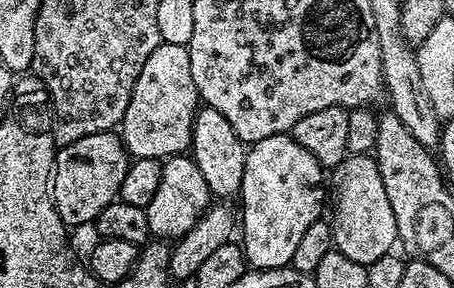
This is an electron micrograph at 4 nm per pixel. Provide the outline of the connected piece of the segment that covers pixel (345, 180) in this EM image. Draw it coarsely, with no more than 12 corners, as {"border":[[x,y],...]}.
{"border":[[374,155],[330,169],[334,251],[368,265],[397,244]]}

